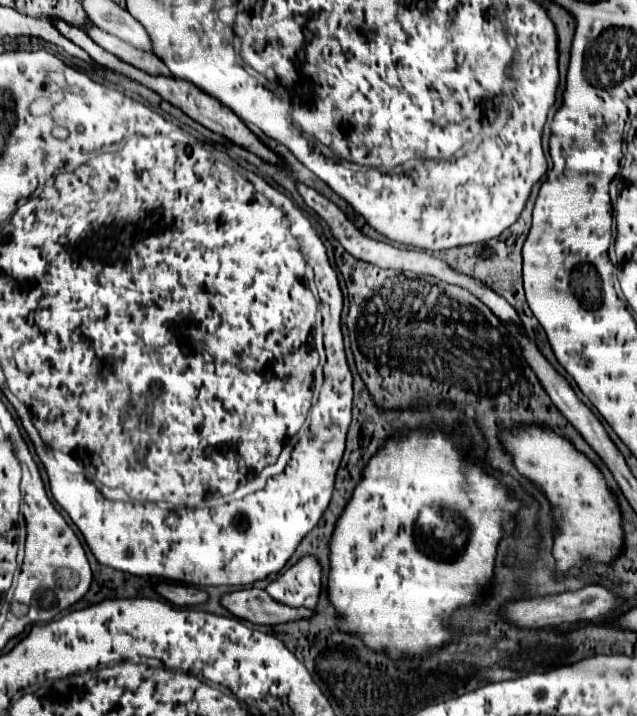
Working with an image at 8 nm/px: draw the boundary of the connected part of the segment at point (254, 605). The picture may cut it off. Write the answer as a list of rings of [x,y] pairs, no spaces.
[[[249,588],[223,596],[221,604],[237,618],[249,620],[253,624],[283,624],[295,620],[309,620],[315,612],[309,608],[289,608],[273,600],[265,590]]]

